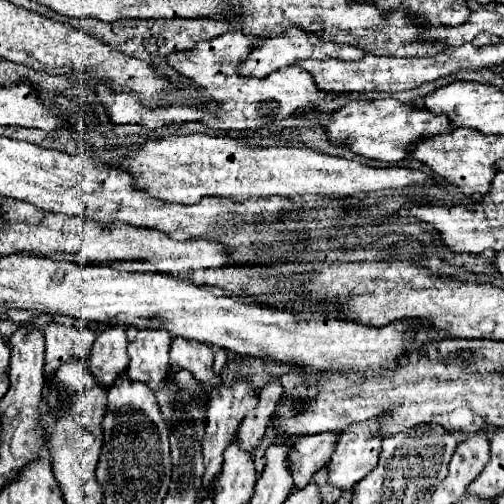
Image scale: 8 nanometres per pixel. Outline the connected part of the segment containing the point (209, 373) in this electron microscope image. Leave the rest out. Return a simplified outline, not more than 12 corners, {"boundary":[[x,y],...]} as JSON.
{"boundary":[[175,338],[171,372],[189,370],[215,388],[213,352],[207,344]]}

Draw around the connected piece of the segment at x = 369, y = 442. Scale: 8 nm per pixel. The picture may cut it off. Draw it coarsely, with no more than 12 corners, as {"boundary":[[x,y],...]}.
{"boundary":[[377,420],[339,434],[327,482],[351,490],[381,450]]}

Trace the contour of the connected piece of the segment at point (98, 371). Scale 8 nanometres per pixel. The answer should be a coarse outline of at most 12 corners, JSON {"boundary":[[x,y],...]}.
{"boundary":[[103,330],[87,370],[109,388],[127,370],[127,334]]}

